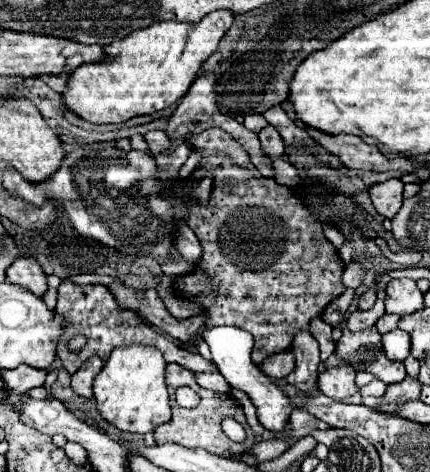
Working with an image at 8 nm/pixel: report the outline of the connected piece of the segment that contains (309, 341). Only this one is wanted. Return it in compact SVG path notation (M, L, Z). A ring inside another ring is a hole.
M297 332L291 350L295 354L297 366L287 376L287 382L291 382L297 390L305 394L317 392L318 368L321 362L317 340L309 332Z

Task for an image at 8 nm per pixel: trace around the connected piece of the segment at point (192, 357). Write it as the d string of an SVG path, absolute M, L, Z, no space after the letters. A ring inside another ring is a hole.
M63 280L61 286L59 286L59 300L57 300L55 312L65 316L65 320L67 320L67 326L65 326L63 336L59 340L57 356L59 356L63 368L69 374L75 374L81 368L81 364L87 358L91 358L91 356L99 356L103 362L107 362L109 354L115 348L119 348L119 346L133 346L133 344L155 346L157 350L161 350L161 354L163 354L167 364L173 362L173 364L179 364L179 366L183 366L183 368L187 368L191 372L215 372L217 370L217 366L209 364L201 354L189 352L185 348L179 348L173 342L169 342L165 336L157 334L151 324L147 324L141 316L137 316L137 312L121 308L117 304L115 296L109 292L109 288L103 286L103 284L75 284L75 282ZM77 334L83 334L87 338L87 344L77 354L73 354L69 350L69 340L73 336L77 336Z

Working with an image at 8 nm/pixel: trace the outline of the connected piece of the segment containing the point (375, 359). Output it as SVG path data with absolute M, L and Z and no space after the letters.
M375 326L359 332L349 332L343 328L343 336L337 342L335 352L355 370L365 370L385 384L401 382L407 376L403 362L393 362L385 356L381 348L381 334Z

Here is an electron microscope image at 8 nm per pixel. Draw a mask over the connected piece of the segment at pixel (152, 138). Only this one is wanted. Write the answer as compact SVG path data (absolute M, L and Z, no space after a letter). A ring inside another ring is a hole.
M161 130L147 132L147 134L145 134L145 140L147 140L147 144L149 144L149 148L151 148L151 152L153 152L153 154L167 152L167 150L171 148L171 140L169 140L169 138L167 138L167 134L165 134L165 132L161 132Z

